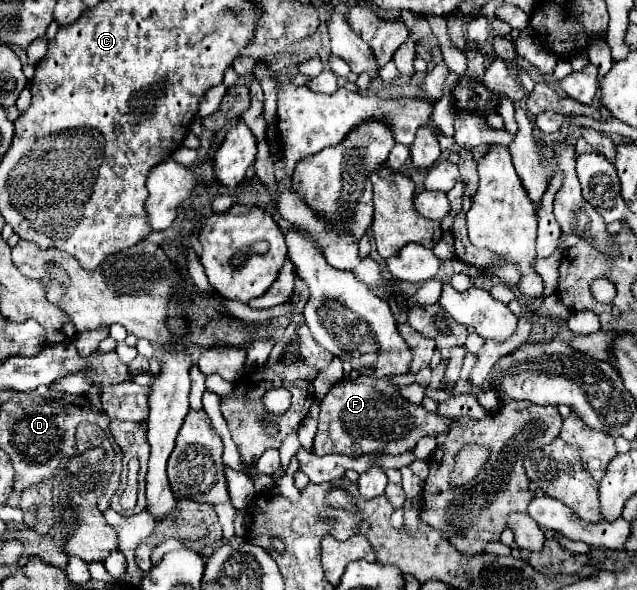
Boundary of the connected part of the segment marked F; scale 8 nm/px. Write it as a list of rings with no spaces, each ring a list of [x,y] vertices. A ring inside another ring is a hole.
[[[358,376],[356,380],[342,380],[330,388],[320,406],[318,432],[314,436],[312,452],[316,456],[346,454],[358,458],[362,454],[386,452],[402,454],[412,450],[416,442],[426,434],[440,434],[454,422],[440,418],[434,412],[426,412],[418,404],[410,404],[398,396],[398,388],[390,384],[392,378]]]

